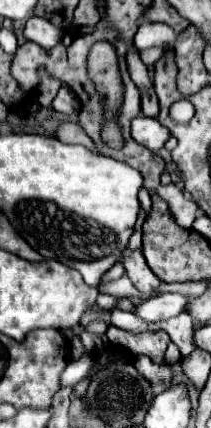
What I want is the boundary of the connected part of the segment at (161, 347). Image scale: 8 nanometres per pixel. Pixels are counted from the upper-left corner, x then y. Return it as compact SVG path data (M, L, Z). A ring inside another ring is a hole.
M113 325L107 331L107 339L113 345L125 347L133 355L147 355L149 359L153 359L157 363L163 363L163 353L171 341L165 331L147 331L147 333L133 335L133 333L127 333Z

